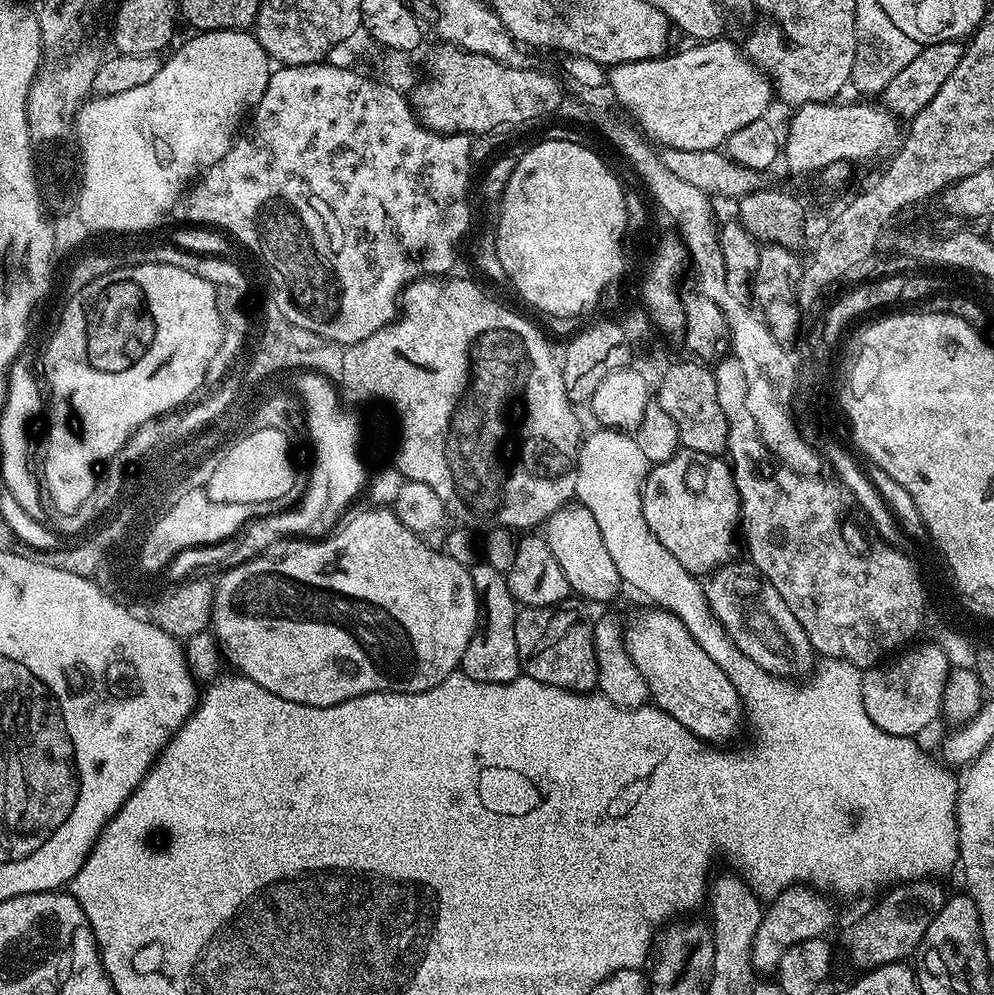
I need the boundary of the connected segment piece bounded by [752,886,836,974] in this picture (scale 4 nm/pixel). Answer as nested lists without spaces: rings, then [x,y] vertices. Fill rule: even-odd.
[[[793,886],[771,901],[763,913],[757,933],[754,934],[753,969],[760,974],[775,973],[782,954],[786,954],[790,946],[798,946],[798,942],[828,934],[836,920],[836,912],[827,899],[831,900],[823,891],[811,886]]]

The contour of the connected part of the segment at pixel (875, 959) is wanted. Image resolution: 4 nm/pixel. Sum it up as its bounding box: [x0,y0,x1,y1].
[844,878,946,970]

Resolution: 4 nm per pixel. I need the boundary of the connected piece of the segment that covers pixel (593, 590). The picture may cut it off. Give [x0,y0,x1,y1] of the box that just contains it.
[542,502,622,604]

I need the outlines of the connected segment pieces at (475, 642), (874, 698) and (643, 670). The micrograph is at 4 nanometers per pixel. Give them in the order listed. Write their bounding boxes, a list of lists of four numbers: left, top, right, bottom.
[[459,562,521,684],[861,644,950,737],[624,608,745,746]]

